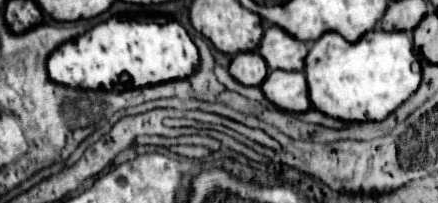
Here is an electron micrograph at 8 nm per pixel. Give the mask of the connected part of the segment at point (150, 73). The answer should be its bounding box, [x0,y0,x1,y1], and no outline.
[48,16,200,92]

